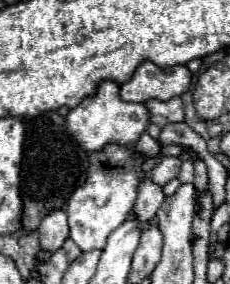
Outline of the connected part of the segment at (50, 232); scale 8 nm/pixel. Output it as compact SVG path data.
M51 210L39 224L37 228L39 234L39 242L43 250L55 252L63 246L65 238L69 236L69 228L67 228L67 214L63 210Z

